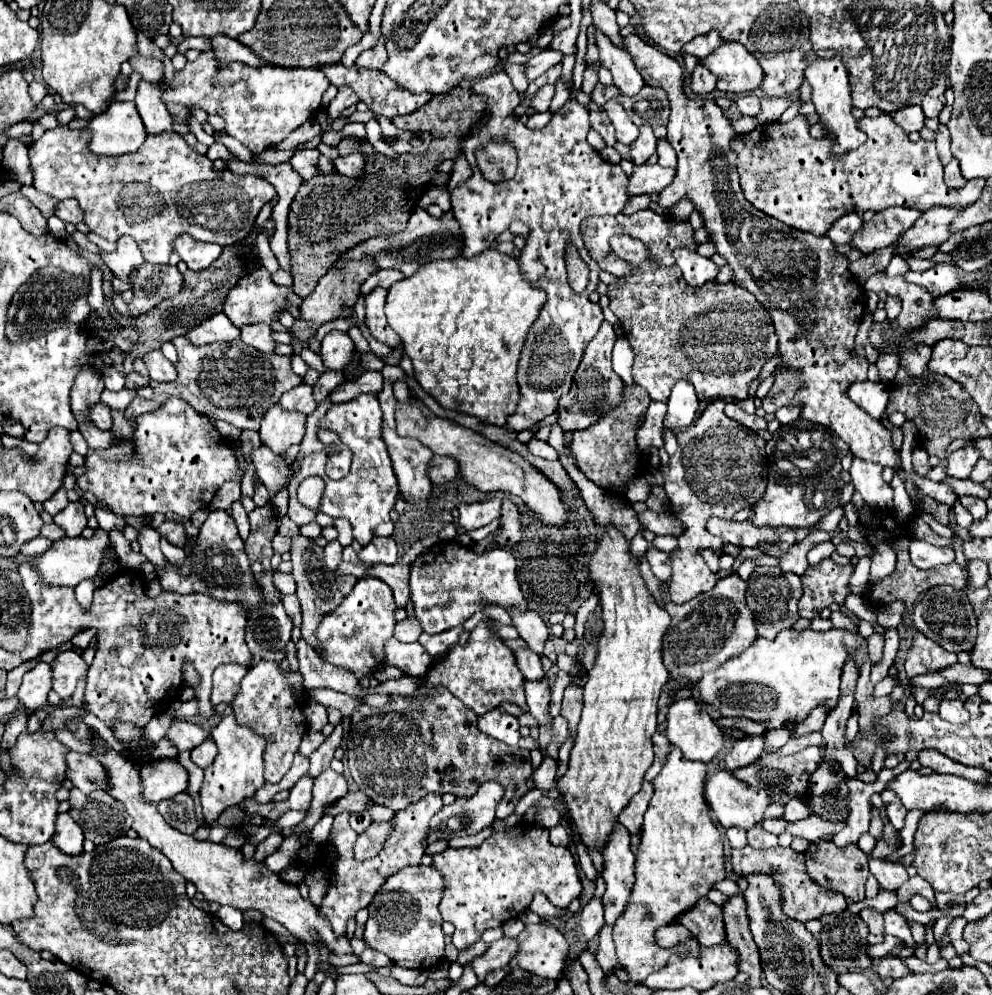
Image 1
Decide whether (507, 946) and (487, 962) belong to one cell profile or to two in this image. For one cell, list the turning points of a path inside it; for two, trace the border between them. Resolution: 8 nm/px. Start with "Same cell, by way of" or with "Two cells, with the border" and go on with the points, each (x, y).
Same cell, by way of (496, 948)

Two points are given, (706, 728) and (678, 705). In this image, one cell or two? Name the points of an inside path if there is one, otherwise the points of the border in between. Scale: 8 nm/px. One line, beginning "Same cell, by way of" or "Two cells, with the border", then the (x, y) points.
Same cell, by way of (692, 718)

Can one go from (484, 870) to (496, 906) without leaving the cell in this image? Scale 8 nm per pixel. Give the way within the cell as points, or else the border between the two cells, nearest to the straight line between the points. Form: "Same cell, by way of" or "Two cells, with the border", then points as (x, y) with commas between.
Same cell, by way of (489, 881)

